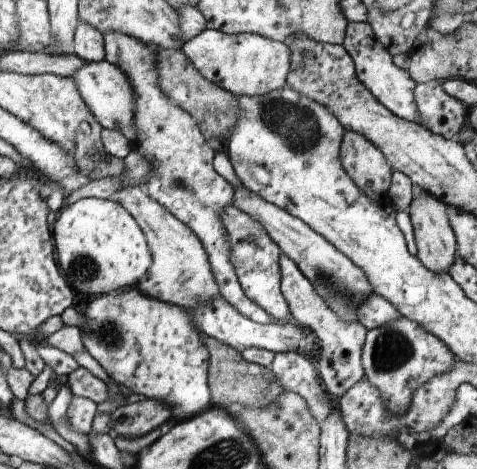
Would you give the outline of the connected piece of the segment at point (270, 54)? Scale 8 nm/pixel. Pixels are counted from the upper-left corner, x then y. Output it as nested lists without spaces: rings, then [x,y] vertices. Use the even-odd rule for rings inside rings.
[[[206,28],[184,42],[181,50],[189,55],[201,74],[235,96],[255,97],[281,89],[287,84],[291,67],[291,50],[282,41],[254,33],[228,33]]]

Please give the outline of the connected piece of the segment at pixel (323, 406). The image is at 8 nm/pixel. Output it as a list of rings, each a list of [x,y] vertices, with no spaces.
[[[296,351],[275,353],[270,368],[282,382],[284,391],[292,391],[306,400],[312,416],[321,428],[332,407],[319,378],[315,359]]]

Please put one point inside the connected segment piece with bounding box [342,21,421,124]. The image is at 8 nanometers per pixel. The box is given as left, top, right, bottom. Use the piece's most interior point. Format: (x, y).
(394, 87)

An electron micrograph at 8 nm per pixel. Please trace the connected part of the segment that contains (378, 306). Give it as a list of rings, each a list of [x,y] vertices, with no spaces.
[[[370,293],[368,298],[357,308],[357,320],[360,321],[367,330],[384,326],[388,321],[400,316],[397,308],[390,304],[378,293]]]

